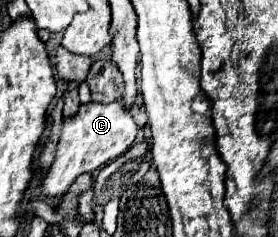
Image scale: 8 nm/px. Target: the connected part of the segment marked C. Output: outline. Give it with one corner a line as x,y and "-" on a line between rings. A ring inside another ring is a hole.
93,101
87,105
81,105
75,117
63,121
63,131
57,143
57,155
43,179
41,191
51,197
63,195
81,173
97,171
103,165
117,159
119,155
123,155
133,145
137,137
137,129
139,127
133,121
131,113
119,101
113,101
109,105
93,103

